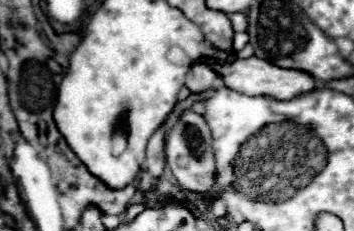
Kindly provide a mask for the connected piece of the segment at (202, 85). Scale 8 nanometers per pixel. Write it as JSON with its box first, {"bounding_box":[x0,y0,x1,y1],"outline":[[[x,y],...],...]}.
{"bounding_box":[185,61,217,93],"outline":[[[197,61],[191,65],[185,85],[189,87],[191,93],[199,93],[199,91],[207,91],[213,87],[217,79],[217,71],[211,67],[209,61]]]}

